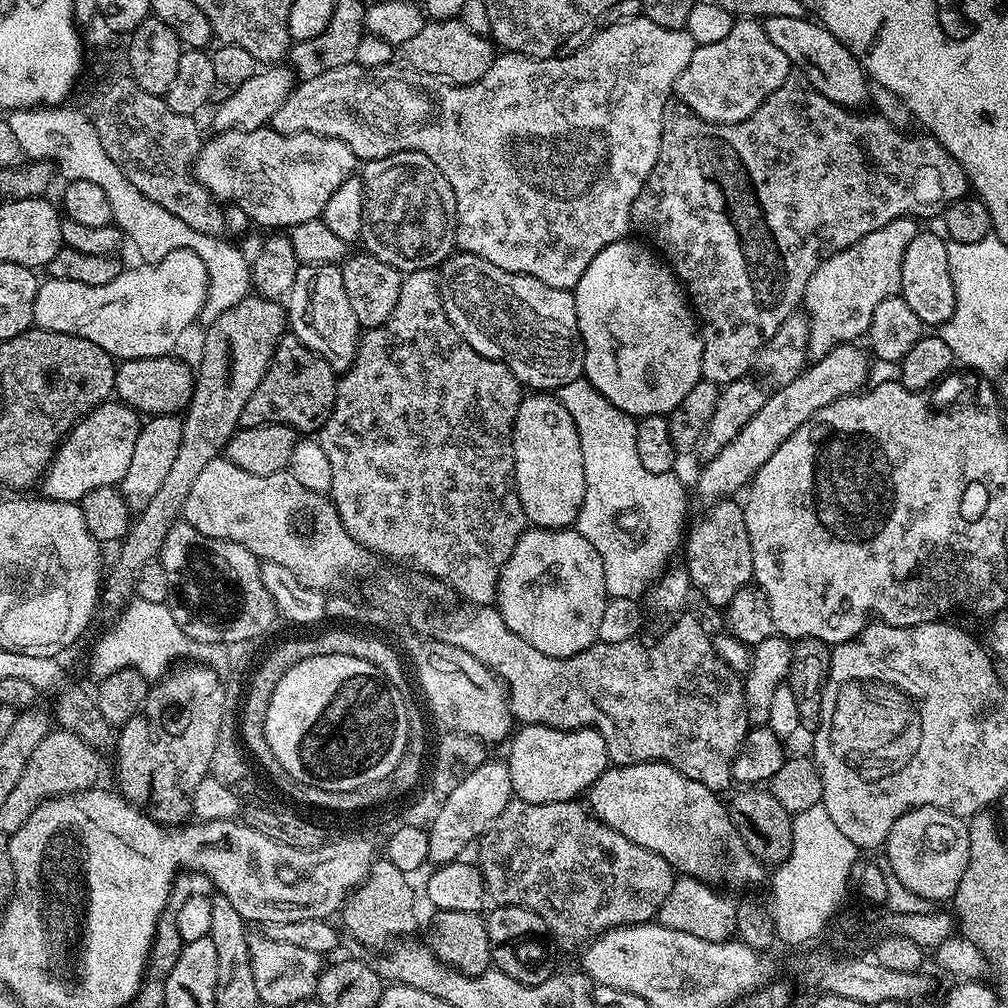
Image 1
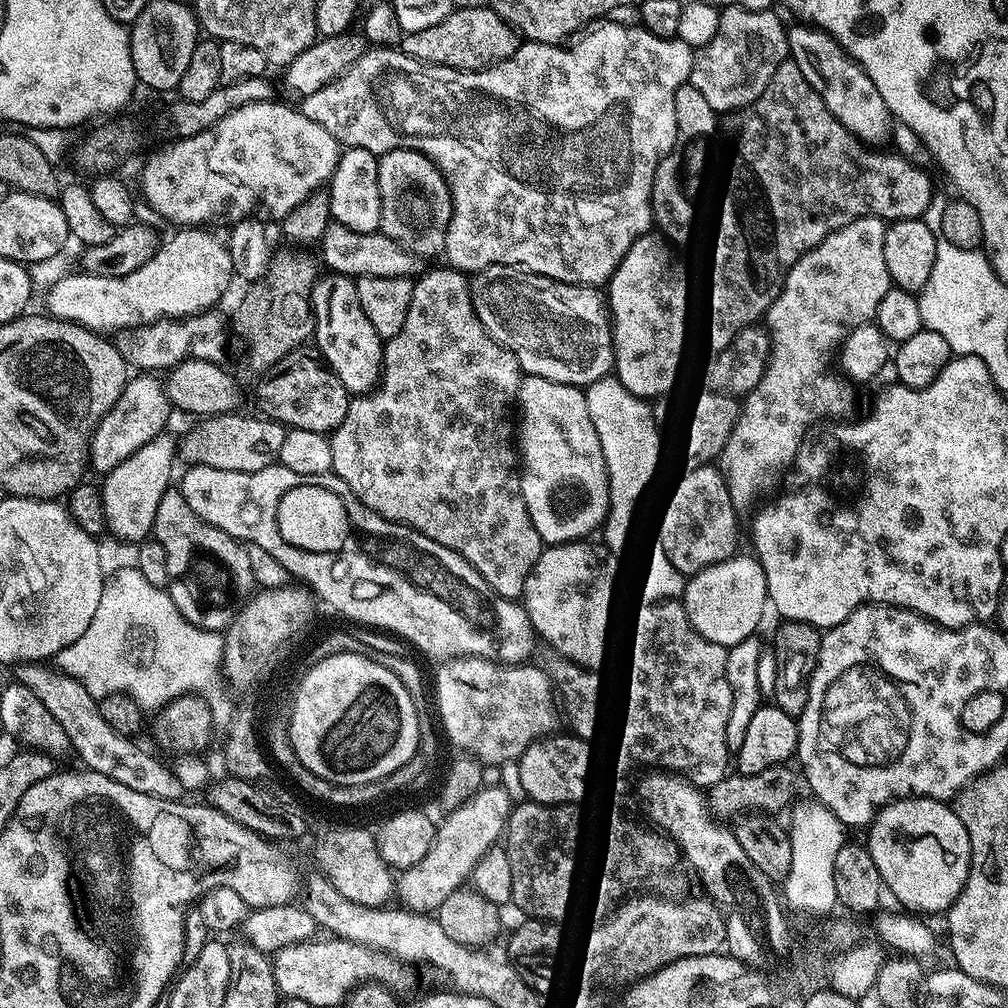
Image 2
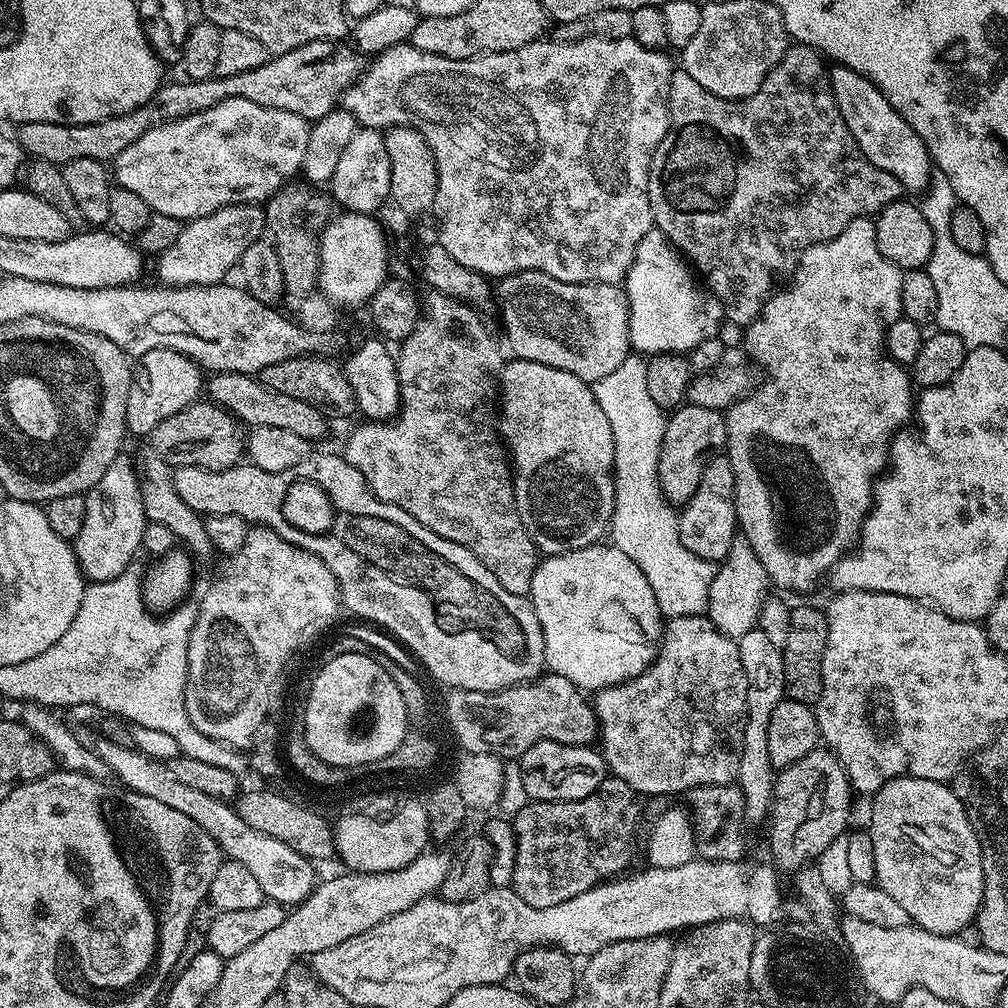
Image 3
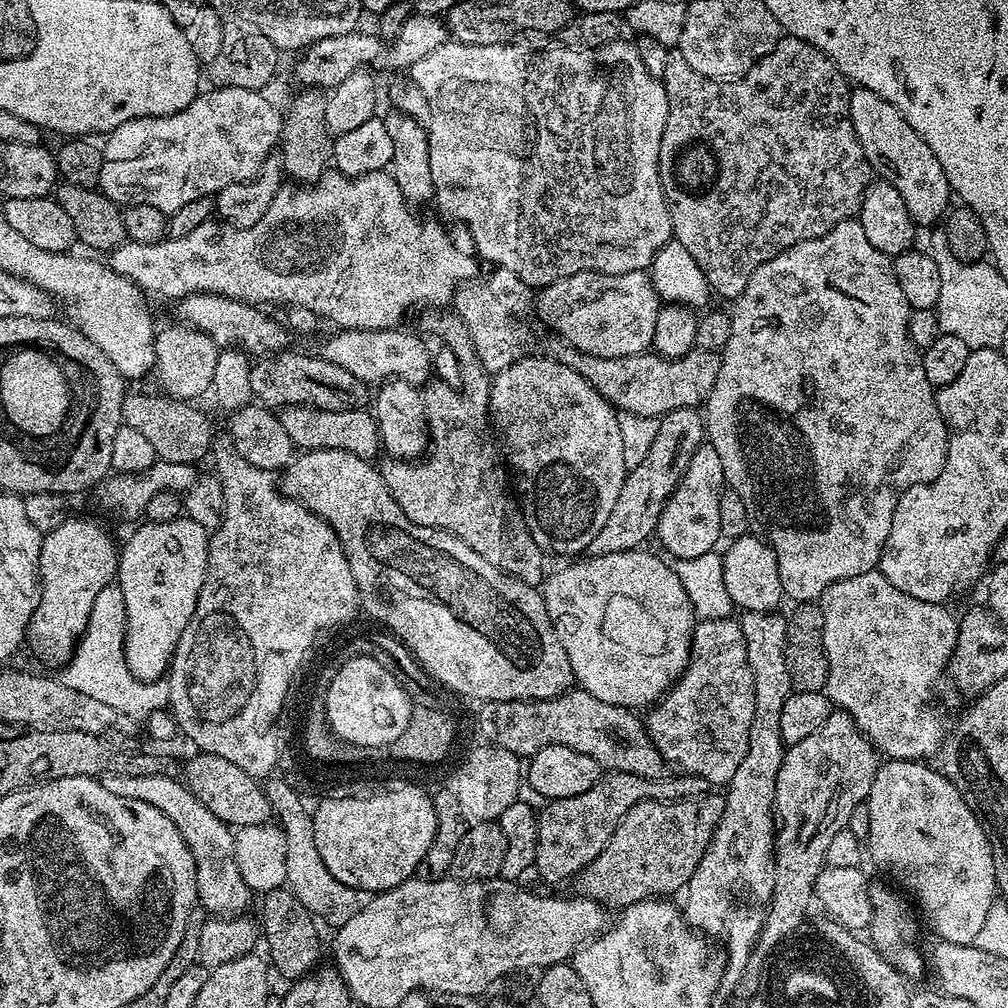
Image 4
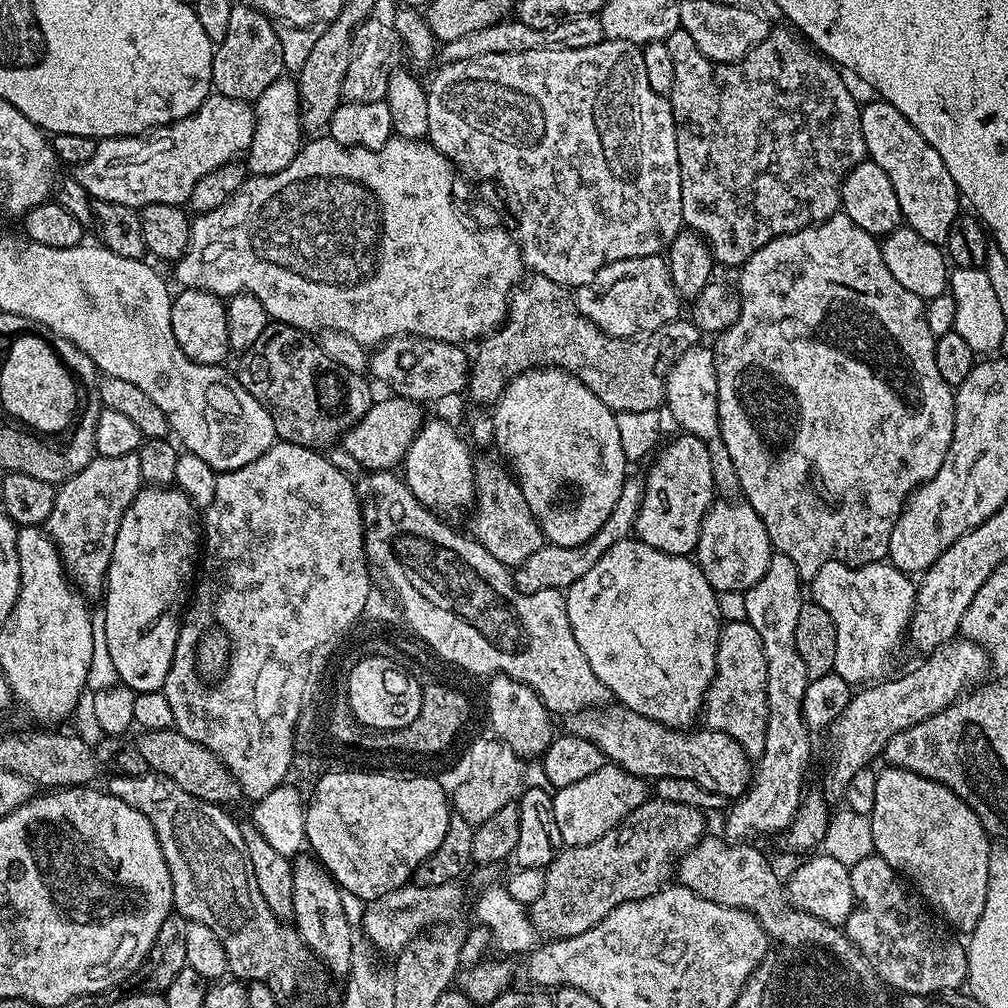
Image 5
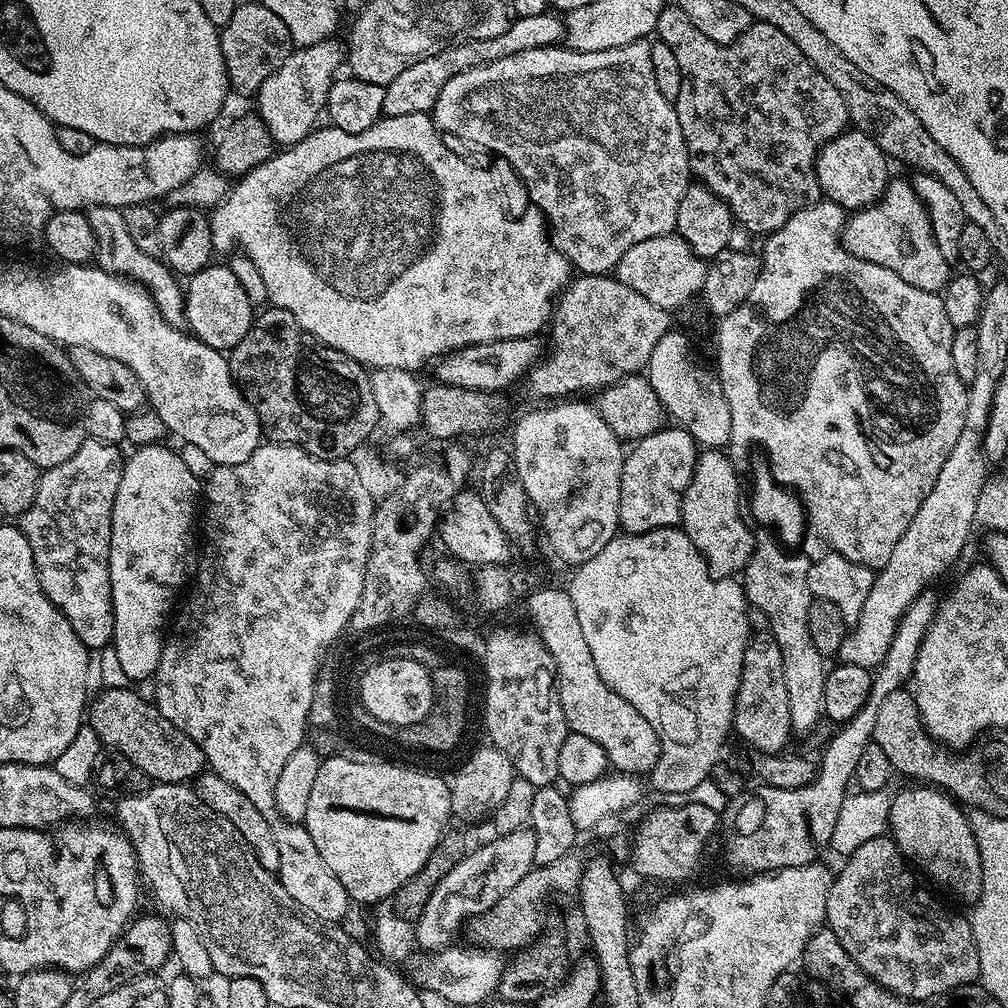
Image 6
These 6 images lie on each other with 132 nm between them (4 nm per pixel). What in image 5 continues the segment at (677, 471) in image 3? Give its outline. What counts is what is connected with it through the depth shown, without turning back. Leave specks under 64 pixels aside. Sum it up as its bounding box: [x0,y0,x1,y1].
[514,479,644,592]

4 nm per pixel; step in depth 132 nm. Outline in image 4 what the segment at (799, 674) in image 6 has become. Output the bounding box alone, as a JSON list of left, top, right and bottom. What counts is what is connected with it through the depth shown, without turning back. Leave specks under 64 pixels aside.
[682,611,793,990]

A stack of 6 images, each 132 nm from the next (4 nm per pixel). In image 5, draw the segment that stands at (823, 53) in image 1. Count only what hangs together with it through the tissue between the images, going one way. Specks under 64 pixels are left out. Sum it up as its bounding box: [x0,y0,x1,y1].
[860,98,962,245]

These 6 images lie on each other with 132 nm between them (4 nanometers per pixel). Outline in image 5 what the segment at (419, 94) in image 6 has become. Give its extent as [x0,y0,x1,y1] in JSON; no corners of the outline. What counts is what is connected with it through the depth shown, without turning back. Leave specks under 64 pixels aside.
[438,14,604,64]

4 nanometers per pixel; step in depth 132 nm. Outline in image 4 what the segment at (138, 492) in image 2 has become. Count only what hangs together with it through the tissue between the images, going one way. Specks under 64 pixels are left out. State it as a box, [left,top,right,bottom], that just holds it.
[26,514,120,666]

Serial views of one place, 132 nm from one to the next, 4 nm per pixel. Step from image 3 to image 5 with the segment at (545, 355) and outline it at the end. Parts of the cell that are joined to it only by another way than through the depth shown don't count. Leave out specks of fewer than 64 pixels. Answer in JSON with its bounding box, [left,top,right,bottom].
[575,255,682,338]

